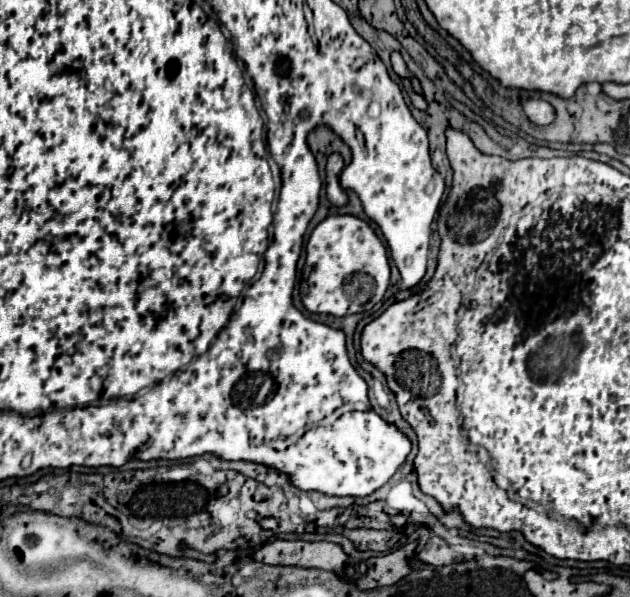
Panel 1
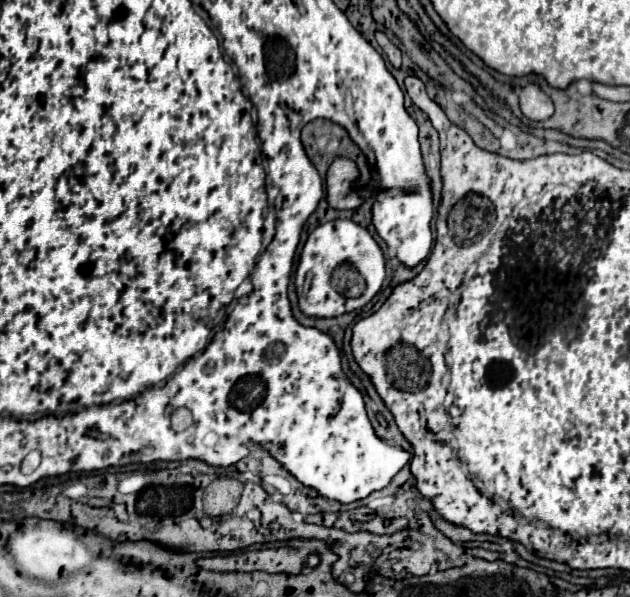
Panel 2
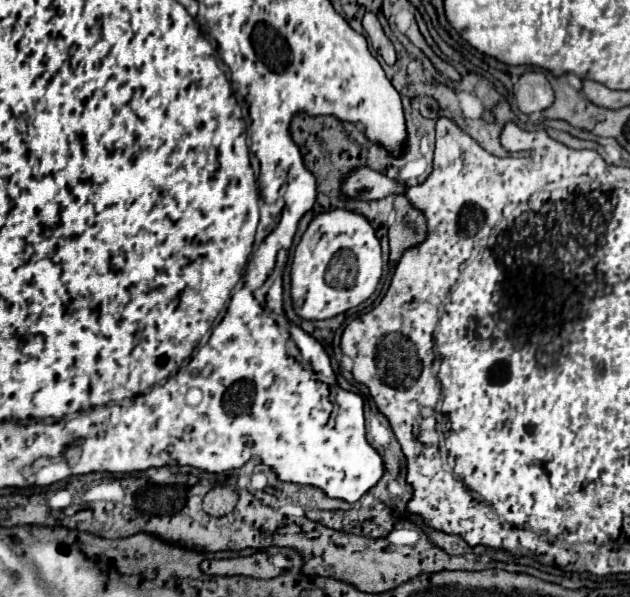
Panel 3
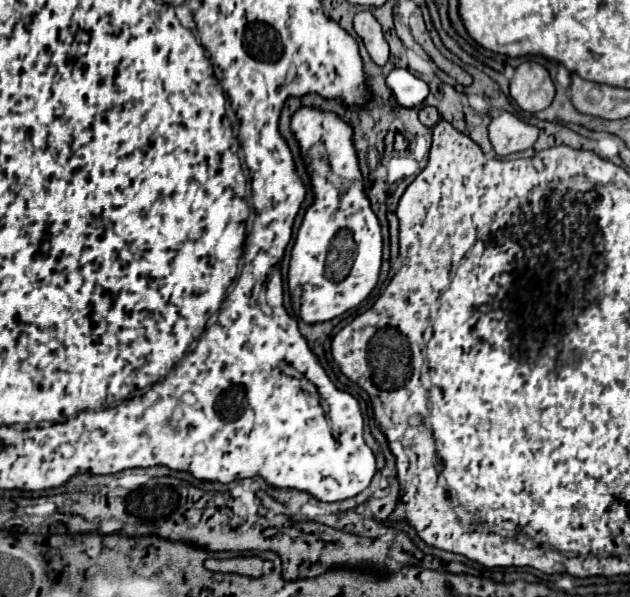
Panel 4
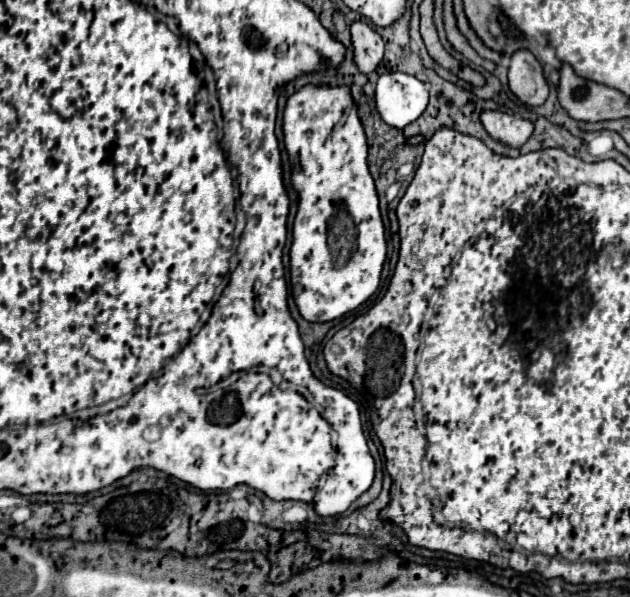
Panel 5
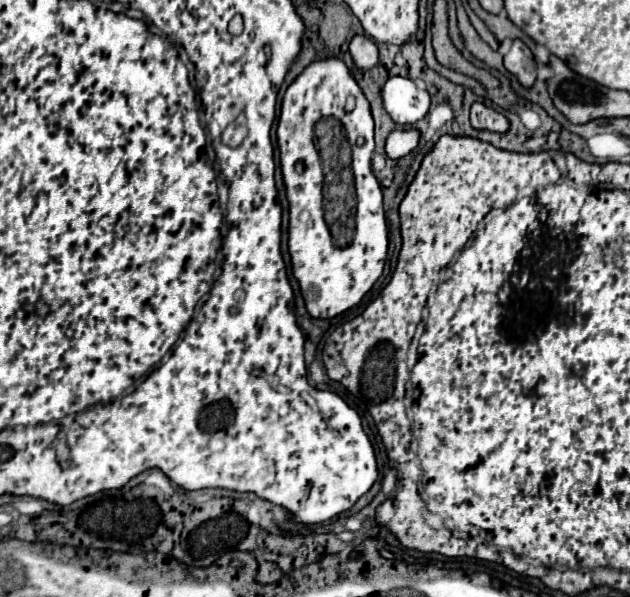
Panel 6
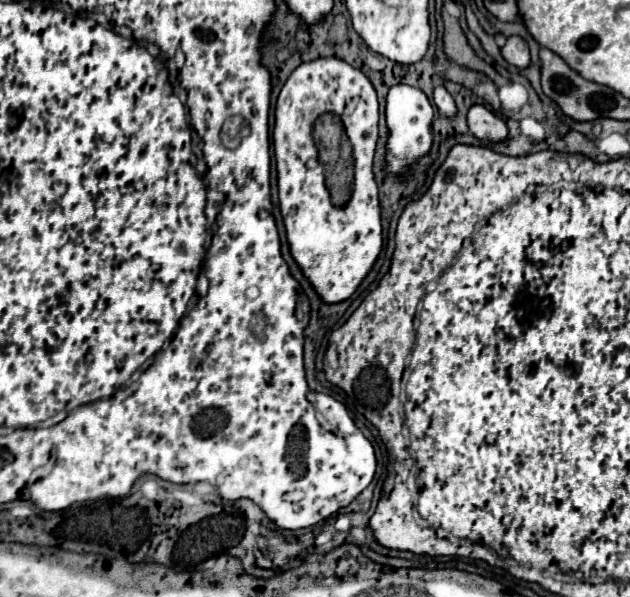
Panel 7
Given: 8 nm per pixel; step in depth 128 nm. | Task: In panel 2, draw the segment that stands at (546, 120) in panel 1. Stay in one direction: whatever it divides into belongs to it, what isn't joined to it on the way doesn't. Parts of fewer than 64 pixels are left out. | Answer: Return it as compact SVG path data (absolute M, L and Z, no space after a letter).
M528 84L522 88L520 108L522 108L522 114L530 120L546 120L554 114L554 104L550 96L544 94L536 84Z

